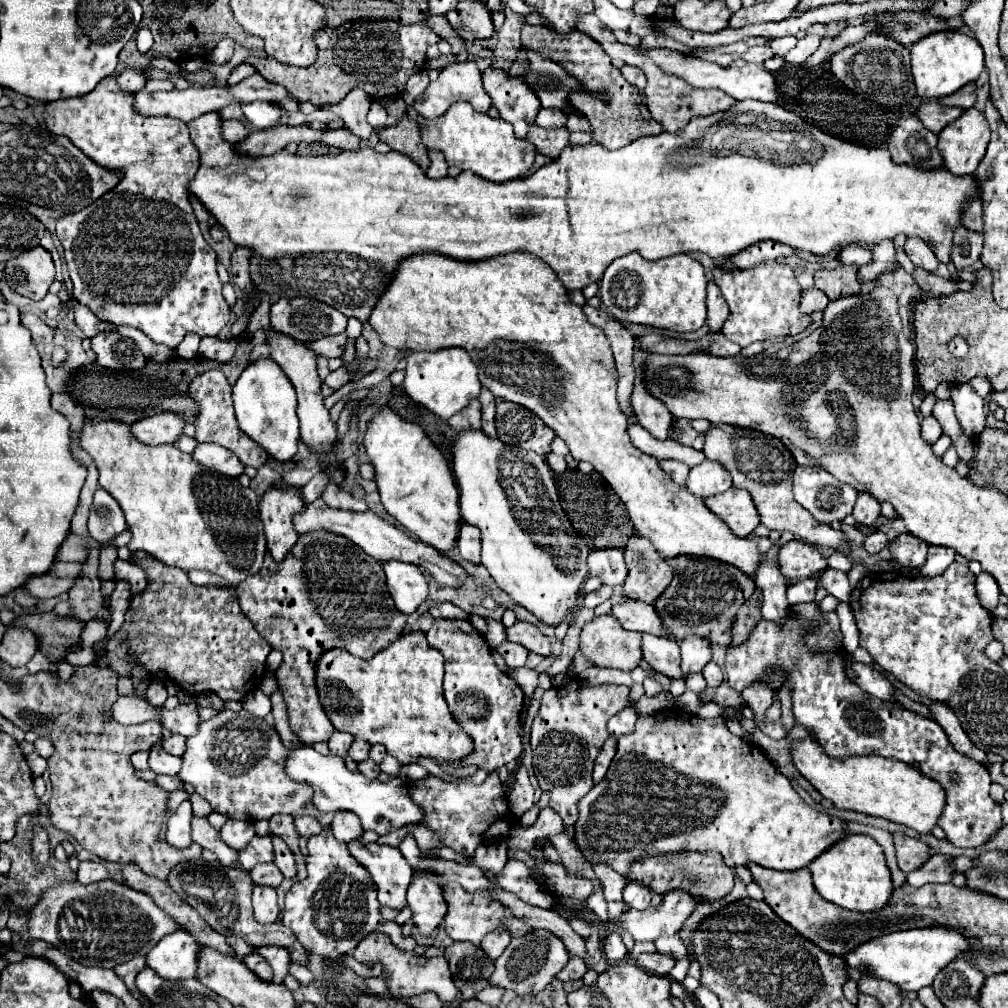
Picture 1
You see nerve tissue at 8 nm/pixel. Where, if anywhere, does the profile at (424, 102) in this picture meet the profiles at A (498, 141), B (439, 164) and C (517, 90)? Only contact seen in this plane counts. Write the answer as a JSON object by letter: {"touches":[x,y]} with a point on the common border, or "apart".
{"A":{"touches":[455,103]},"B":"apart","C":{"touches":[486,91]}}

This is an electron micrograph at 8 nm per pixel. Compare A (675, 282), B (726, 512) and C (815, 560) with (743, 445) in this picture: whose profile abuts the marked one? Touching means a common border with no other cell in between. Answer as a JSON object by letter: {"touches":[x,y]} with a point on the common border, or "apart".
{"A":"apart","B":{"touches":[751,499]},"C":{"touches":[808,542]}}

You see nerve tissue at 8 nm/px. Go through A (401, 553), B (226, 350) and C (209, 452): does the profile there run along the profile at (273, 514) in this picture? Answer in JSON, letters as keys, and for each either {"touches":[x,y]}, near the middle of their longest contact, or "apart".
{"A":{"touches":[292,521]},"B":"apart","C":"apart"}

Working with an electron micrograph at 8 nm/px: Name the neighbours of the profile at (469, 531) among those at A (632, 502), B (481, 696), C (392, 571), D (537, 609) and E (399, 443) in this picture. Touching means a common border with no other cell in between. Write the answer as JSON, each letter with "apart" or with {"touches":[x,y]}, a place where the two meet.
{"A":"apart","B":"apart","C":"apart","D":{"touches":[480,537]},"E":{"touches":[458,534]}}

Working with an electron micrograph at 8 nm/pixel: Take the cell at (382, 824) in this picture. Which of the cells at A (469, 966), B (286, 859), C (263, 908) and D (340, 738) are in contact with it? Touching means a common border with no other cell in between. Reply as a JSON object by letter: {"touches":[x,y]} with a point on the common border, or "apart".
{"A":"apart","B":"apart","C":"apart","D":{"touches":[336,755]}}

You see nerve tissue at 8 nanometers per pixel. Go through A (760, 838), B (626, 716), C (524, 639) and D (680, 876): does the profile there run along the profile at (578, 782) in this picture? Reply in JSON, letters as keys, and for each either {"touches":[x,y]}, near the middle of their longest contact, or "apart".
{"A":{"touches":[579,802]},"B":{"touches":[612,717]},"C":"apart","D":"apart"}

